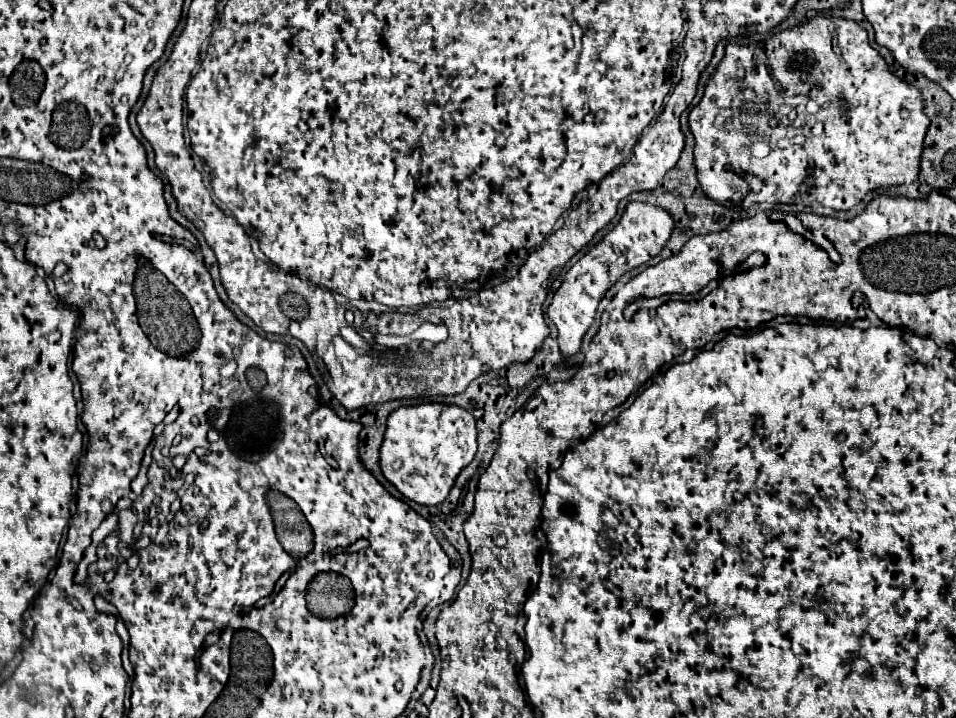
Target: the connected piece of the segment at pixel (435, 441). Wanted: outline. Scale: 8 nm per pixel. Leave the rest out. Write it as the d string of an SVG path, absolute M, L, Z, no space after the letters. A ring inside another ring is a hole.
M424 403L418 407L400 407L388 417L386 439L380 449L380 467L384 477L408 499L420 505L438 505L448 497L458 473L470 465L476 455L476 419L444 403Z

